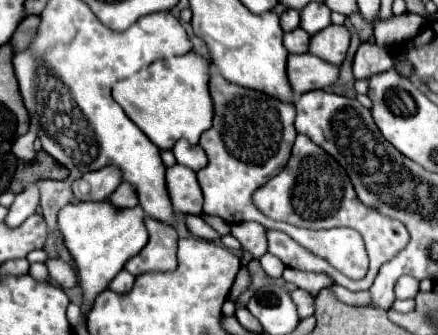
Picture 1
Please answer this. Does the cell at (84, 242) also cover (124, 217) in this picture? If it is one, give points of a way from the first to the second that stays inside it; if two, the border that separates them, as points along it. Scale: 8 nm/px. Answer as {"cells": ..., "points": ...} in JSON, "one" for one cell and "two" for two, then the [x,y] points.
{"cells":"one","points":[[105,237]]}

